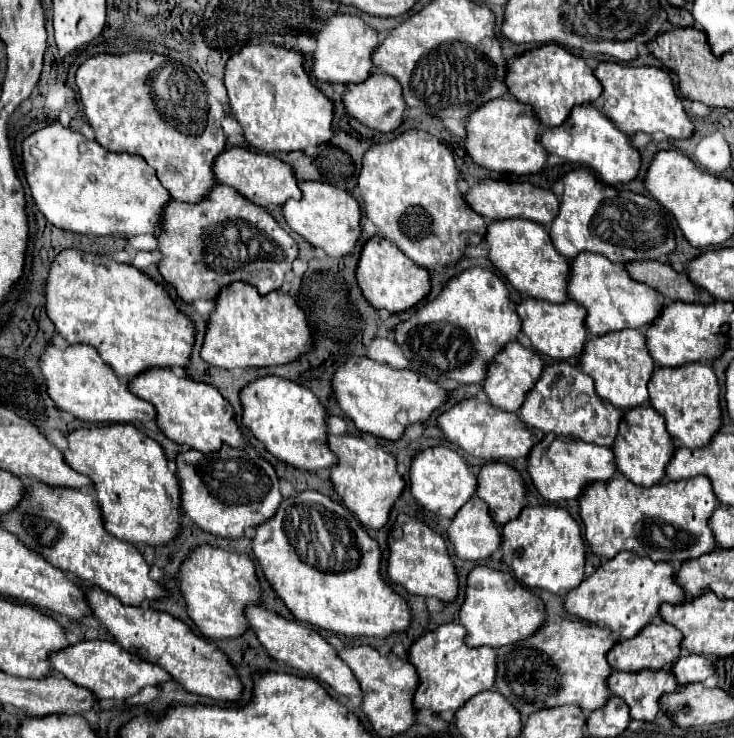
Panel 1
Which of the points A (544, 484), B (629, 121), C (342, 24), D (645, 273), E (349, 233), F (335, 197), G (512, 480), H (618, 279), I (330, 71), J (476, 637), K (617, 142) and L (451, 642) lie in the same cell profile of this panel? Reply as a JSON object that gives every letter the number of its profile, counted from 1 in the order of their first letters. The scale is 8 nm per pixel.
{"A":1,"B":2,"C":3,"D":4,"E":5,"F":5,"G":6,"H":7,"I":3,"J":8,"K":9,"L":10}

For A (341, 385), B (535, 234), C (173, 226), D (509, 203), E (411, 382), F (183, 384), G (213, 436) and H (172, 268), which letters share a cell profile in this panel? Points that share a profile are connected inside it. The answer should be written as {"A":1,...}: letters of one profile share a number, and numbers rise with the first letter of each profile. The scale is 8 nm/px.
{"A":1,"B":2,"C":3,"D":4,"E":1,"F":5,"G":5,"H":3}

